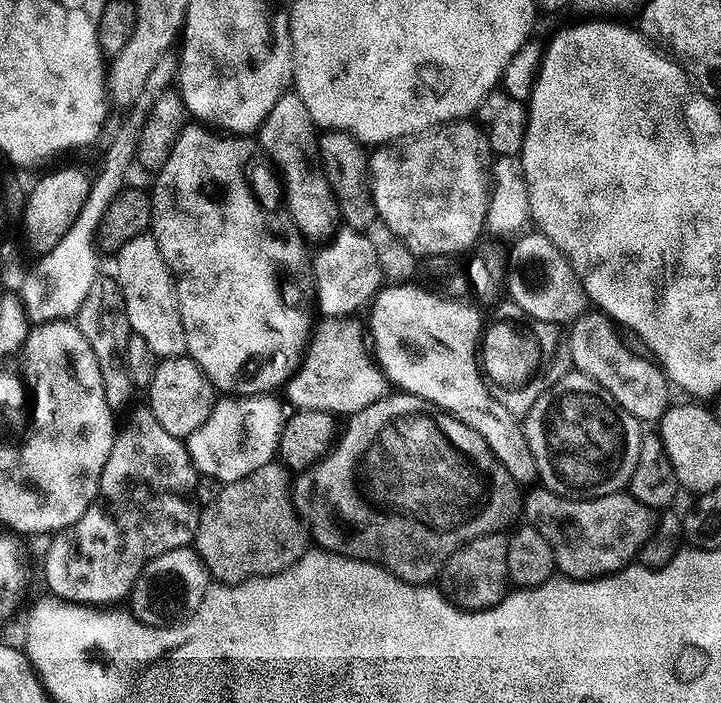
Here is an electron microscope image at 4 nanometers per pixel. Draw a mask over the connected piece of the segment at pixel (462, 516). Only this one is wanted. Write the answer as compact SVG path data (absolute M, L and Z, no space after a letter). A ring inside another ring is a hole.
M386 394L381 400L376 400L370 406L351 413L347 417L348 425L343 425L342 431L335 437L334 443L310 468L305 468L291 481L290 497L291 505L300 519L301 525L306 529L317 549L333 552L339 556L347 556L349 560L369 560L372 564L378 564L385 568L392 576L398 577L407 584L419 584L428 586L432 580L441 575L445 562L452 557L453 552L470 542L474 538L484 536L488 532L498 532L507 529L511 522L522 508L522 492L518 487L515 478L494 458L490 446L470 426L463 424L458 418L454 418L449 412L434 410L431 404L417 396L407 394Z

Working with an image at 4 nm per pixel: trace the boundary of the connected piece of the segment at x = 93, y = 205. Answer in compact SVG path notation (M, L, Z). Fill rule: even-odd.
M148 81L143 87L142 94L135 99L115 132L100 164L98 174L93 175L90 192L86 203L78 212L74 225L66 232L65 237L52 251L43 253L36 266L23 275L18 291L23 301L20 302L24 315L33 325L47 324L50 321L70 320L78 313L82 302L90 291L90 287L99 277L98 237L102 218L110 203L126 189L149 189L153 175L145 171L136 160L138 138L141 137L142 127L146 124L150 110L156 100L148 100Z

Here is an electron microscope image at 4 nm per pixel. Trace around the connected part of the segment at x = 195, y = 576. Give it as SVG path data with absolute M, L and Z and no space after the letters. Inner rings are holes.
M195 547L166 550L166 554L158 554L158 558L146 562L138 574L130 593L130 611L139 624L150 628L170 628L193 616L209 586L208 568L200 561Z

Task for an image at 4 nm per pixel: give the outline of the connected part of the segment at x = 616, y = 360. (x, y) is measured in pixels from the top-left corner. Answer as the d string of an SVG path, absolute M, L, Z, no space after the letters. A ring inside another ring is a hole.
M585 311L584 315L578 317L571 325L568 336L568 349L572 352L572 368L598 382L598 386L606 389L616 399L618 406L622 406L622 410L629 412L635 420L659 421L664 411L670 407L670 399L668 400L670 381L664 375L663 368L647 355L644 357L631 352L619 334L621 335L617 325L603 312Z

